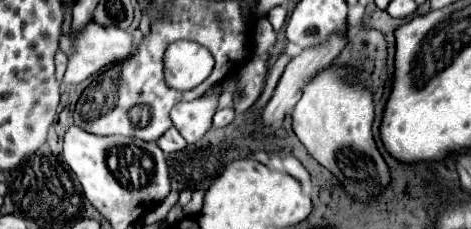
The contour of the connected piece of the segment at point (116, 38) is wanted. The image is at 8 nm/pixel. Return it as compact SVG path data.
M97 22L87 24L77 36L71 36L73 44L75 44L75 54L69 56L69 64L67 64L67 72L63 76L63 84L79 84L83 80L87 80L89 76L97 74L99 70L123 62L125 58L129 58L133 54L133 36L131 32L125 32L121 28L105 28L99 26Z

